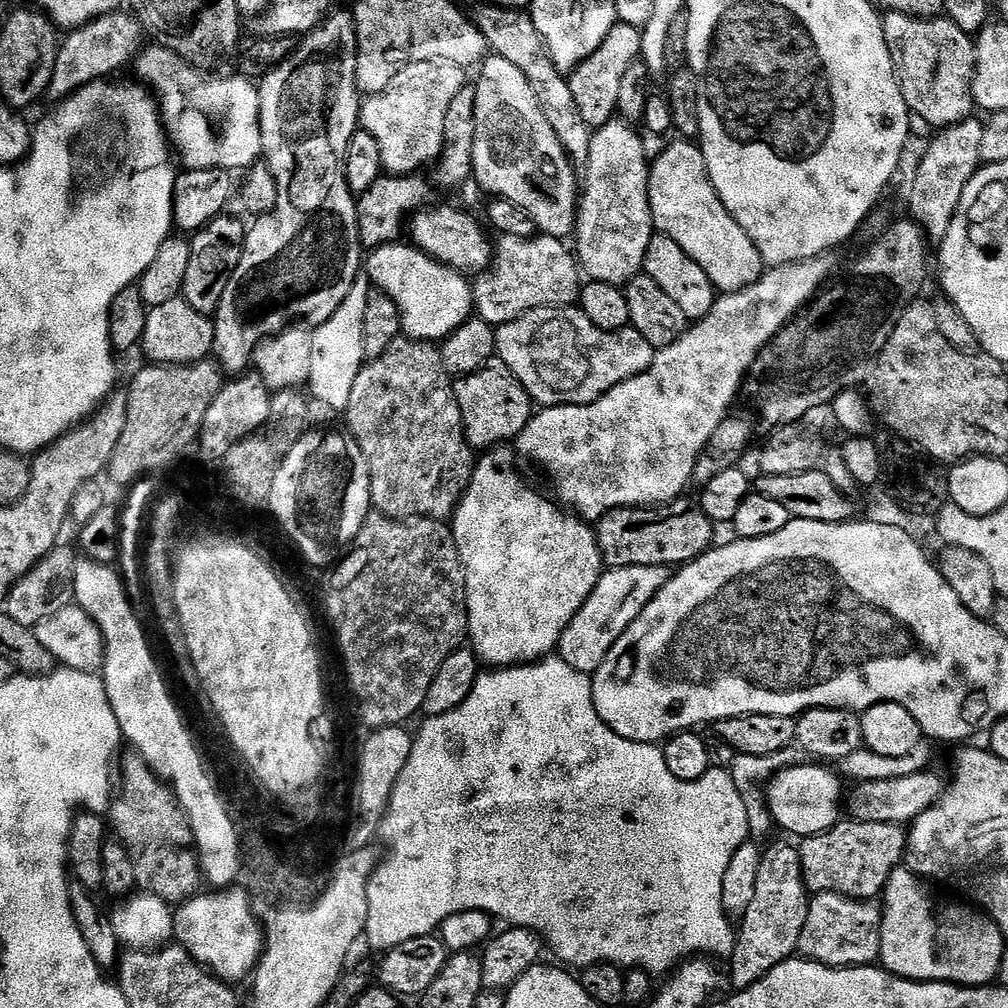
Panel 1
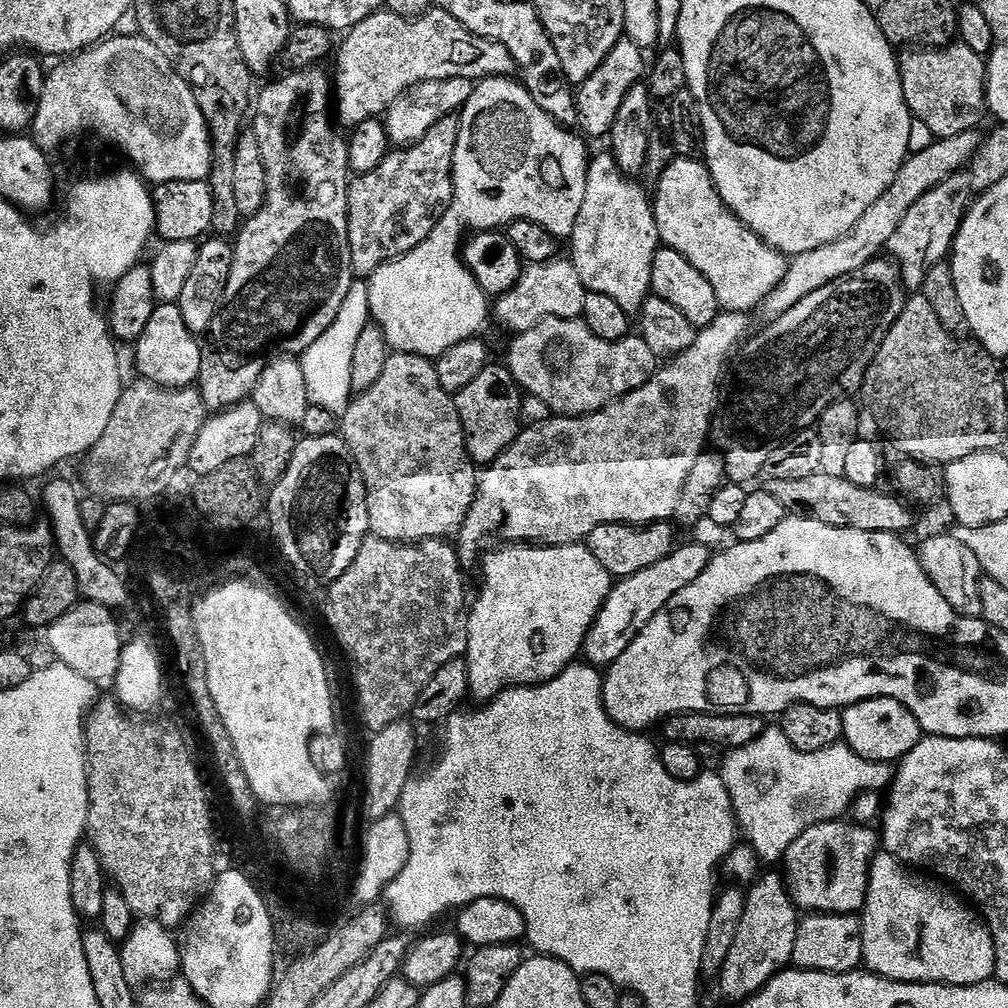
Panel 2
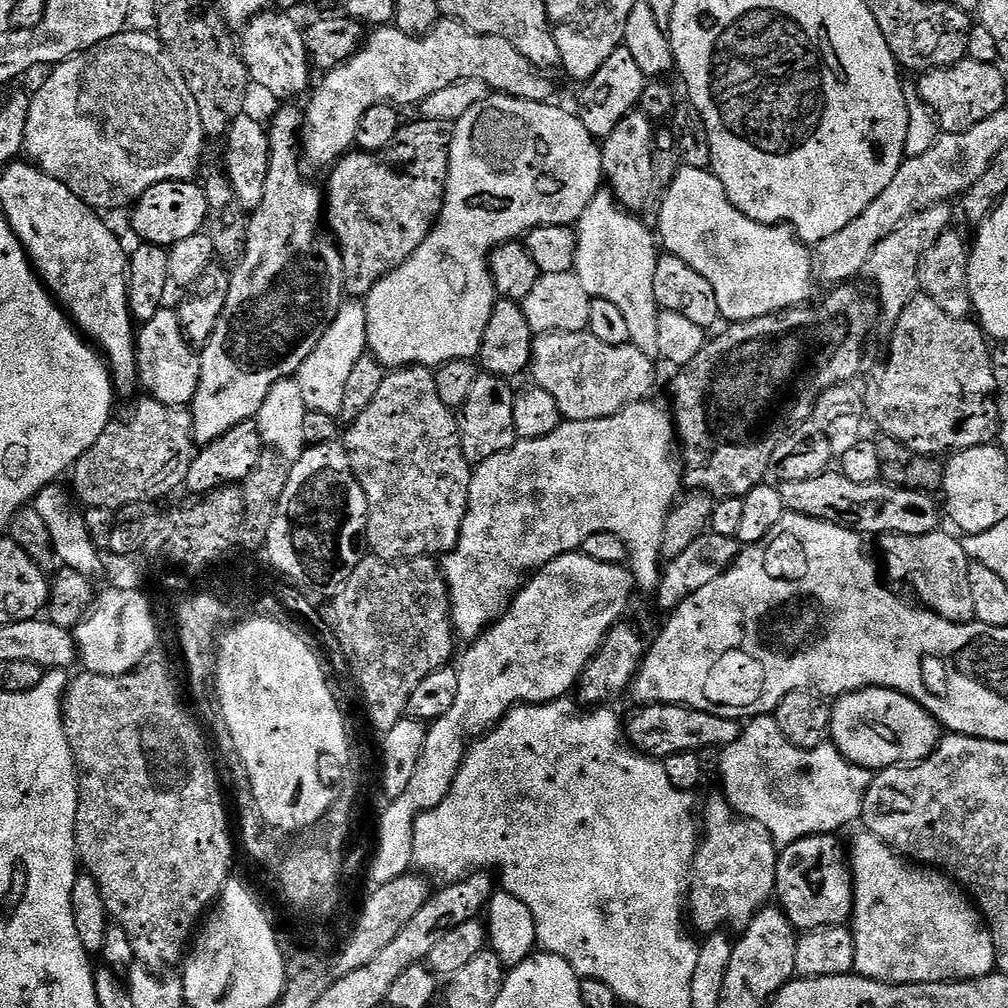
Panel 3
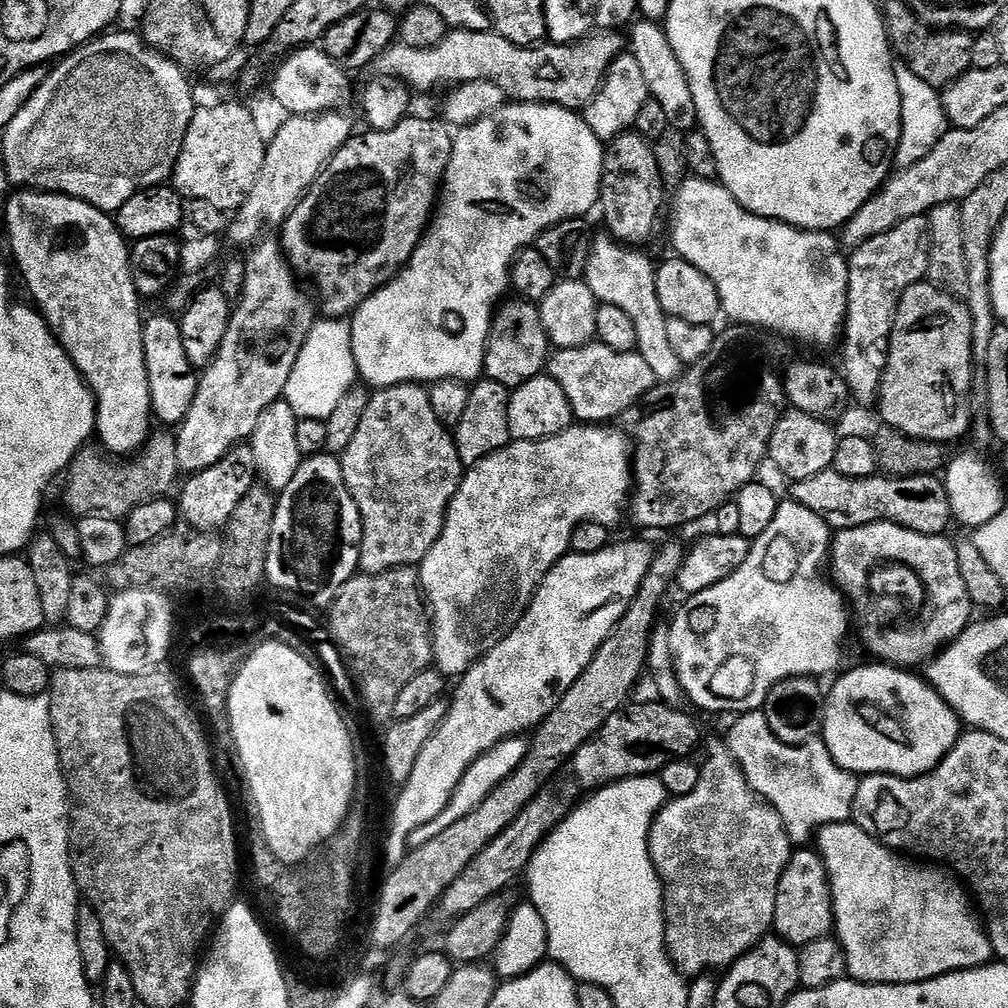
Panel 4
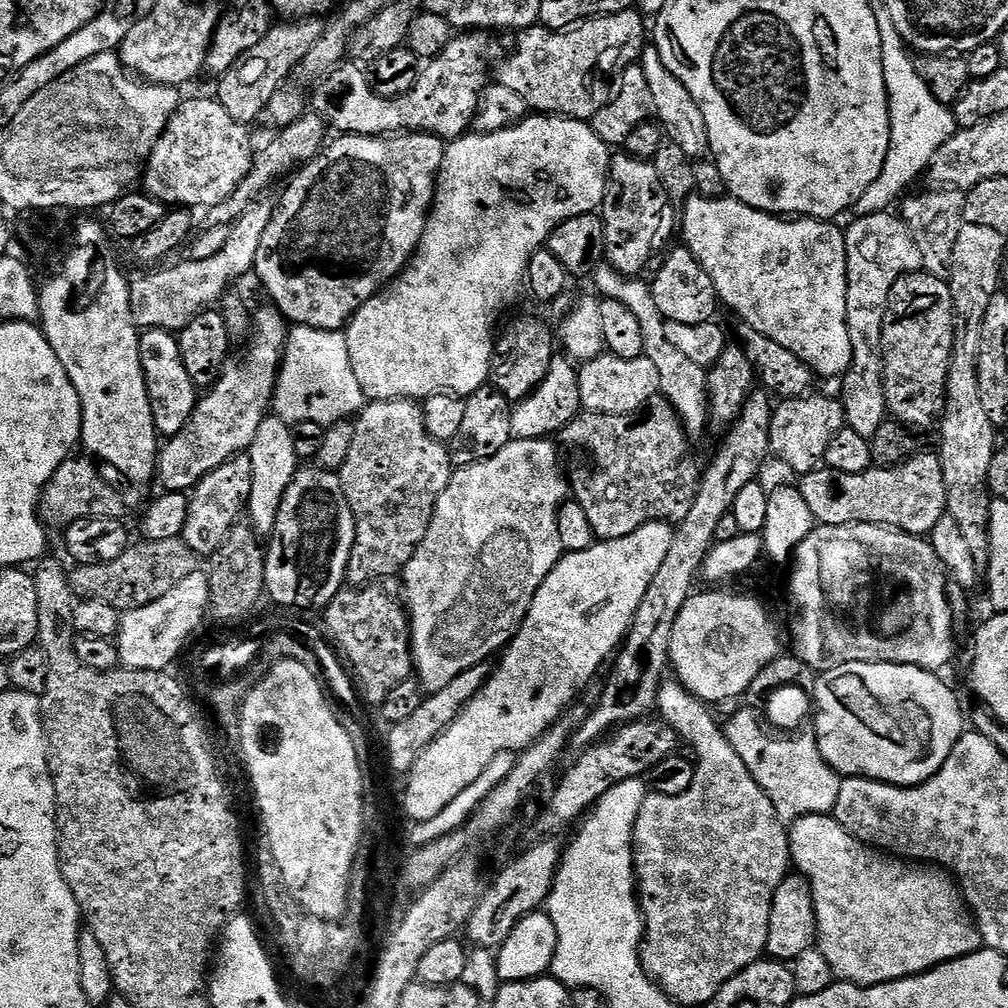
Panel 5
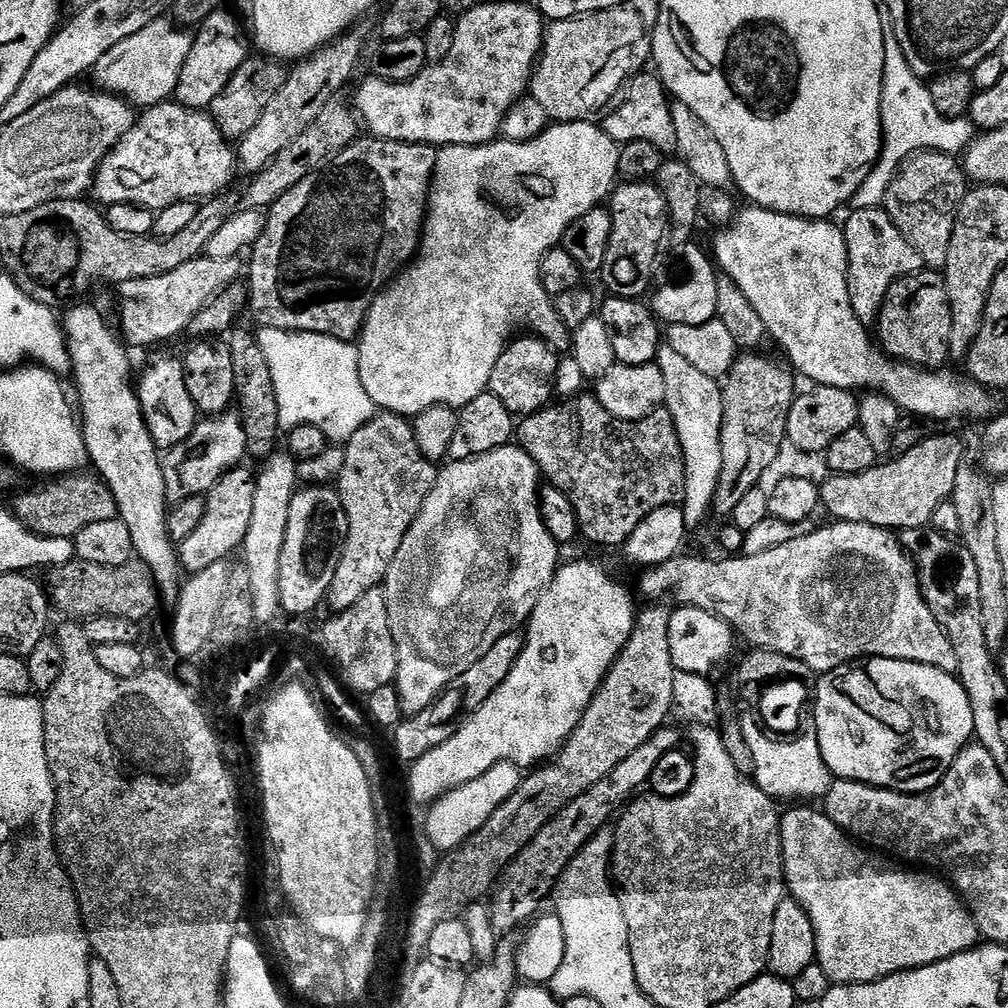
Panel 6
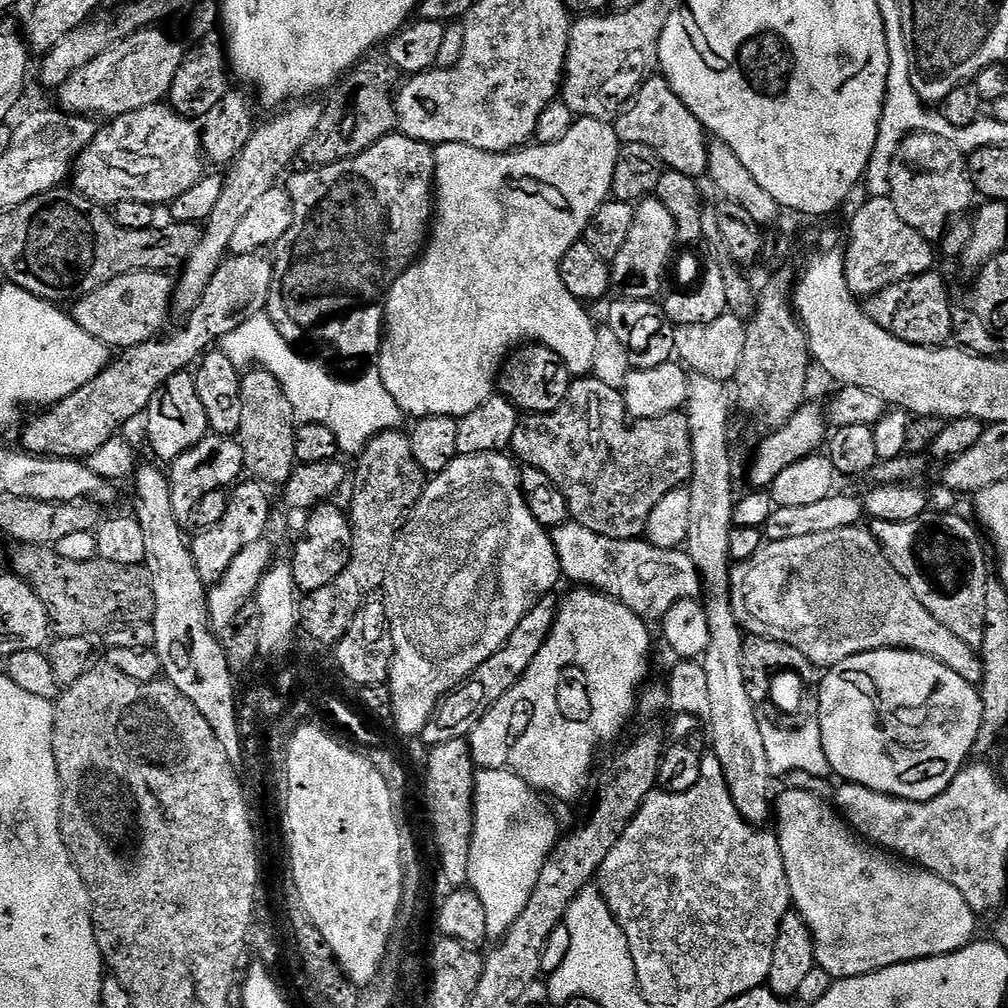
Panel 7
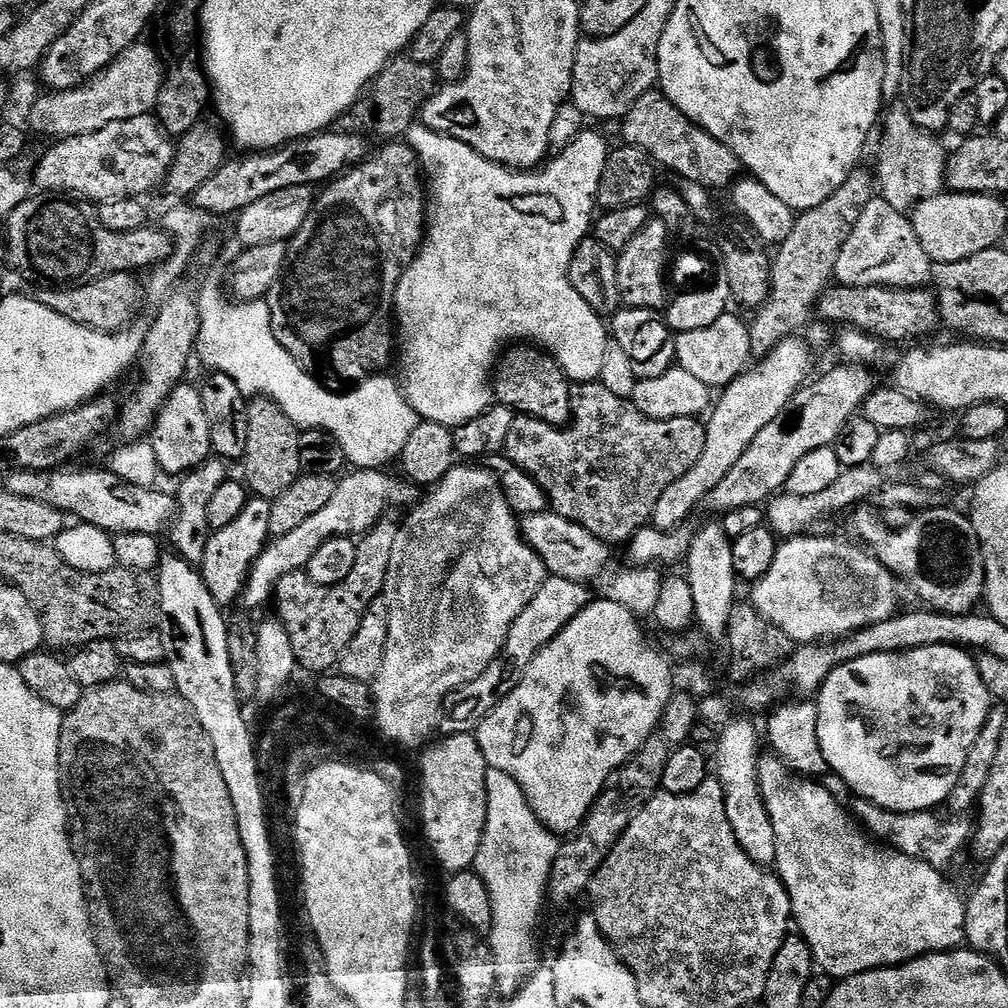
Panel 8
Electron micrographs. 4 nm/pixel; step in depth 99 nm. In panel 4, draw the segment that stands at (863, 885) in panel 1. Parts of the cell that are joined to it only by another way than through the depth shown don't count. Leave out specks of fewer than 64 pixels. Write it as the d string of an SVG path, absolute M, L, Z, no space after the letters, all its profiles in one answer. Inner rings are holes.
M804 846L793 851L778 882L778 902L774 906L774 932L781 940L799 950L818 938L833 935L836 923L832 909L832 887L819 851Z

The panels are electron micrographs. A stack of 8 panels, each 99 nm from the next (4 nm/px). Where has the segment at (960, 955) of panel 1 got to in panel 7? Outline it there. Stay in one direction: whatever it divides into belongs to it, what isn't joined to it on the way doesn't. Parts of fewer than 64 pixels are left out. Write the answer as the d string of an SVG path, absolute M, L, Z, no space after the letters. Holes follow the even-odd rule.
M792 788L789 792L784 792L775 797L774 800L774 825L775 831L780 837L780 849L782 850L782 862L786 866L786 878L790 886L792 903L795 911L800 913L800 917L806 922L806 926L812 931L812 941L816 944L816 962L819 968L826 970L826 974L832 976L833 981L854 978L855 976L865 976L871 972L877 972L883 968L889 968L895 964L905 964L911 960L925 960L931 956L945 956L951 952L956 952L959 948L973 943L976 932L977 913L972 911L971 906L938 874L927 872L925 868L919 868L917 864L909 864L907 860L892 855L891 852L883 851L875 846L869 847L861 837L857 836L848 827L843 816L839 815L831 803L828 804L820 796L815 796L812 792L807 792L804 788Z

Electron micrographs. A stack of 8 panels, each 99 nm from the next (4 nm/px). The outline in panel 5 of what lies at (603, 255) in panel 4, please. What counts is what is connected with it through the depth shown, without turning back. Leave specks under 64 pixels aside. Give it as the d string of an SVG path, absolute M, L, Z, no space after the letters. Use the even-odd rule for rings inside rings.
M601 266L594 273L596 288L601 297L608 300L622 302L642 326L644 332L644 355L658 366L660 374L660 392L663 399L676 407L676 413L684 421L685 429L689 433L700 432L710 423L710 397L708 377L705 365L694 362L682 354L675 343L670 339L670 332L666 327L664 315L658 310L654 302L654 294L649 281L635 276L624 276L618 269L611 266ZM604 295L604 296L603 296Z

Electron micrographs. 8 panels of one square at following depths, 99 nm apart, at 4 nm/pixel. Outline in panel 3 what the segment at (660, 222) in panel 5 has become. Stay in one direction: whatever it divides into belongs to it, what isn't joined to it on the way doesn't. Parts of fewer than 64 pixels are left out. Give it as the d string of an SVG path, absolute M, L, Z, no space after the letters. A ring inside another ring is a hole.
M637 110L622 118L601 143L604 180L607 187L617 204L633 214L643 213L643 208L652 200L652 191L657 191L658 188L652 167L654 151L652 128L653 121L648 120L644 113Z

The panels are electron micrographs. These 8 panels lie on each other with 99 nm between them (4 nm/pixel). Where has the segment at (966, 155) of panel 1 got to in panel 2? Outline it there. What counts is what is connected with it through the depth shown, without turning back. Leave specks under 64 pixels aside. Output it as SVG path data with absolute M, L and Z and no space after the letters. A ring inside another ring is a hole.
M957 174L949 177L938 186L934 186L912 206L906 210L902 222L894 230L886 249L887 255L891 257L900 270L900 279L908 290L923 289L924 279L934 265L941 263L949 255L953 238L964 220L966 211L966 200L964 195L969 195L970 189L963 175Z

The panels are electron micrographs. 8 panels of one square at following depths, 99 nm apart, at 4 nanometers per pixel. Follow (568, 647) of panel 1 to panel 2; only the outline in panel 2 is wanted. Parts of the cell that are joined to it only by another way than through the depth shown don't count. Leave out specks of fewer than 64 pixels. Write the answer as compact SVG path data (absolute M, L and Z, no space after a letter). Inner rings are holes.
M681 543L669 556L662 558L662 562L654 562L654 566L638 570L633 576L617 579L608 591L596 621L584 636L583 659L592 666L613 664L623 654L625 646L651 622L654 614L706 570L709 559L710 551L706 545Z

